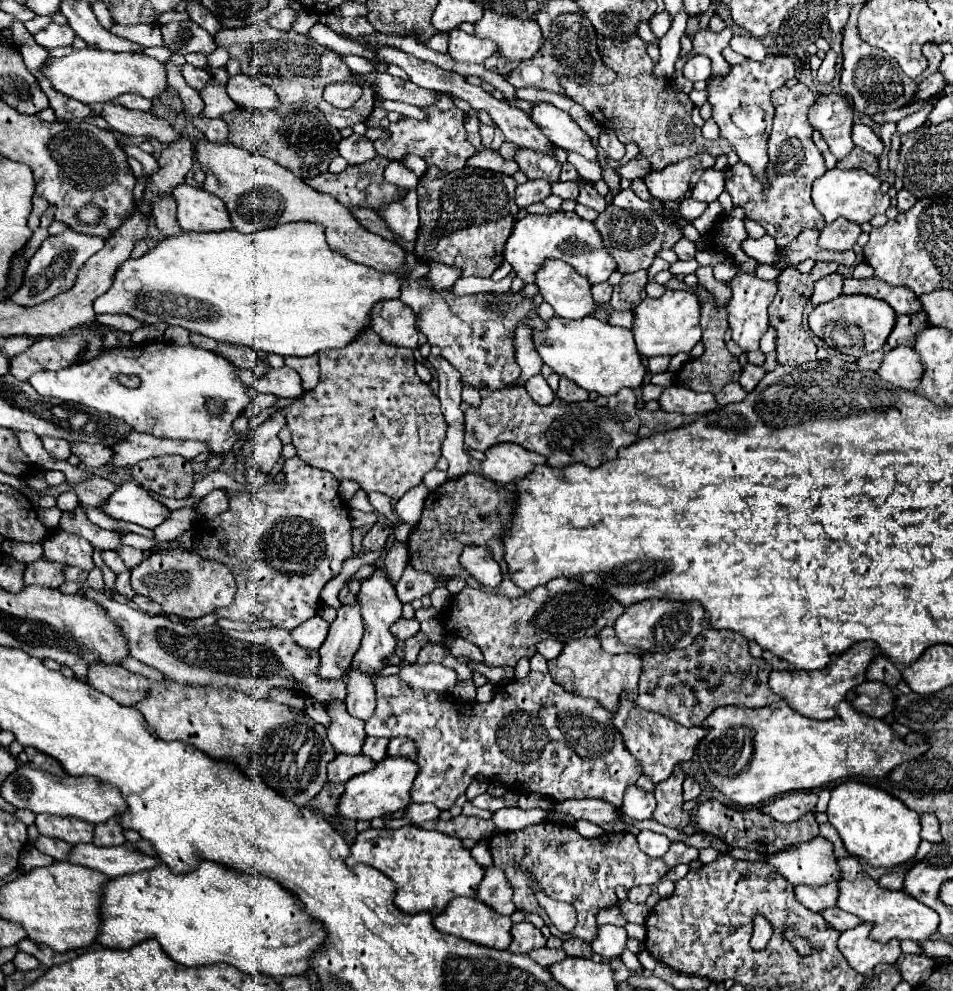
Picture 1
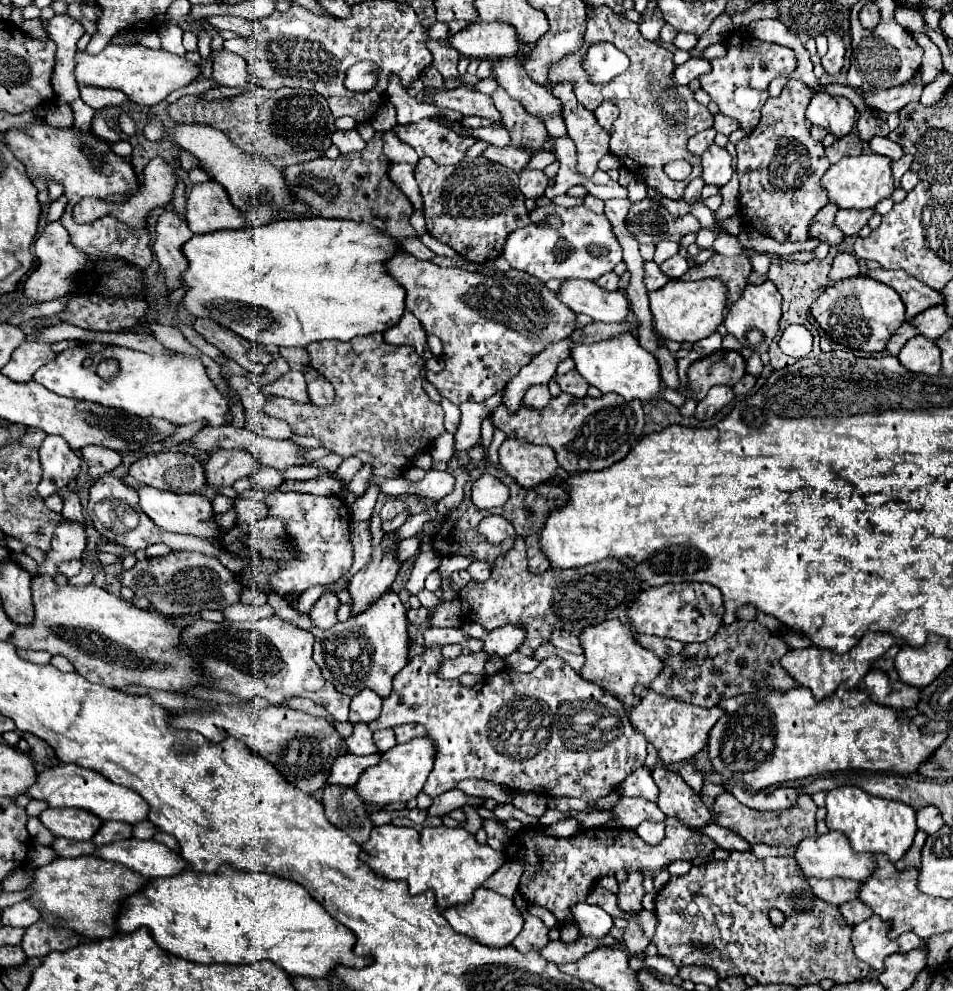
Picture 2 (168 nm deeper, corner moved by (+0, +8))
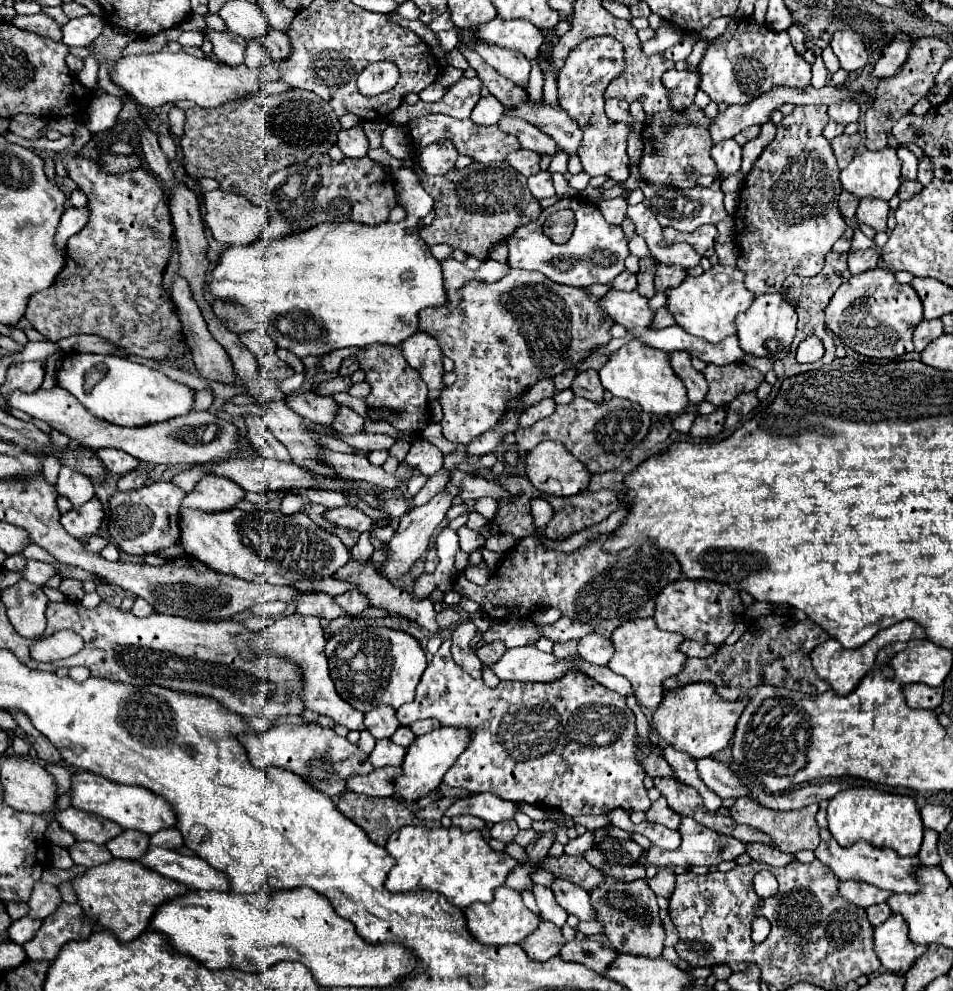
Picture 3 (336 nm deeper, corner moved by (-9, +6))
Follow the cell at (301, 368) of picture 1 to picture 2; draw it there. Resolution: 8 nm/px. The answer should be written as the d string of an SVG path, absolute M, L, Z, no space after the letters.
M306 367L304 377L306 377L306 383L308 383L308 397L310 397L312 403L316 403L316 405L332 403L334 389L324 377L320 377L320 373L314 371L314 367Z

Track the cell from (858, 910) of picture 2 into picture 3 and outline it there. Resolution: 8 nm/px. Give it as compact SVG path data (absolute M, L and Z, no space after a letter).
M887 903L873 905L873 907L869 907L869 909L867 909L867 917L869 917L871 925L873 925L873 927L877 927L877 925L881 925L883 921L887 921L887 919L891 917L891 909L889 909L889 905L887 905Z

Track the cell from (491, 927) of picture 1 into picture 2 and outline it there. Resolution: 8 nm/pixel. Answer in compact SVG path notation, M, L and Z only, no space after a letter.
M476 889L474 897L470 903L460 903L456 907L448 907L446 911L442 911L442 917L450 923L450 927L462 935L470 935L476 941L490 945L490 947L504 947L510 945L516 935L522 931L522 913L518 911L518 907L514 905L512 899L498 895L490 889Z

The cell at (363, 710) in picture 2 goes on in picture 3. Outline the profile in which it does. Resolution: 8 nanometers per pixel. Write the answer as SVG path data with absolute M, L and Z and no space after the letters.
M379 705L377 709L365 713L365 727L375 739L389 739L399 727L395 709L387 709L387 705Z

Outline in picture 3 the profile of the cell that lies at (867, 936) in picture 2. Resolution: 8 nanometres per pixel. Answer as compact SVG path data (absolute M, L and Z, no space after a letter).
M895 913L889 917L889 921L875 927L875 951L887 971L905 975L911 965L927 951L927 945L911 943L903 915Z

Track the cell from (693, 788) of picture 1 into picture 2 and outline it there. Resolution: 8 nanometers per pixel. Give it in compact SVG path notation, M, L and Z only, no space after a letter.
M682 765L678 773L696 793L700 793L700 789L702 789L702 773L698 769L694 769L692 765Z

